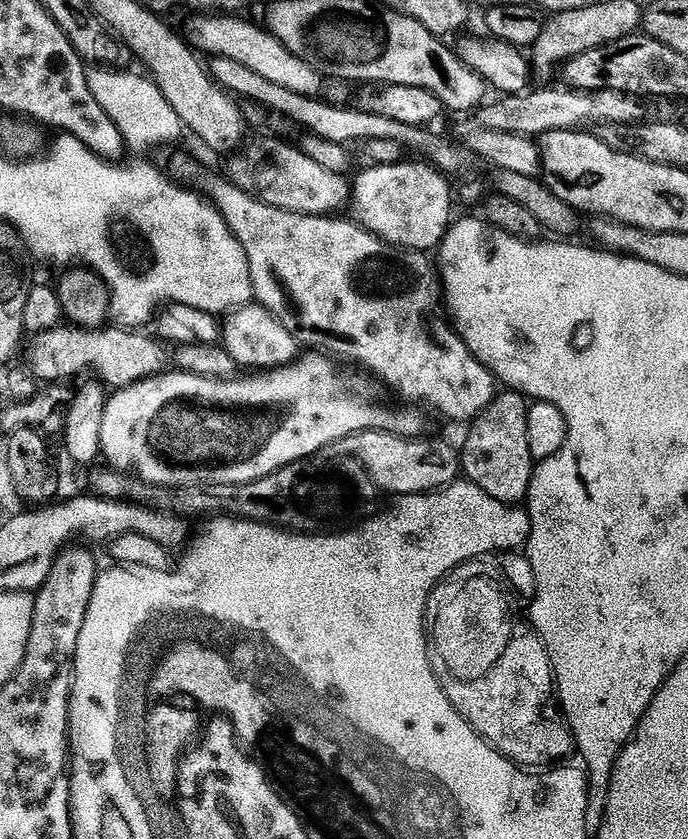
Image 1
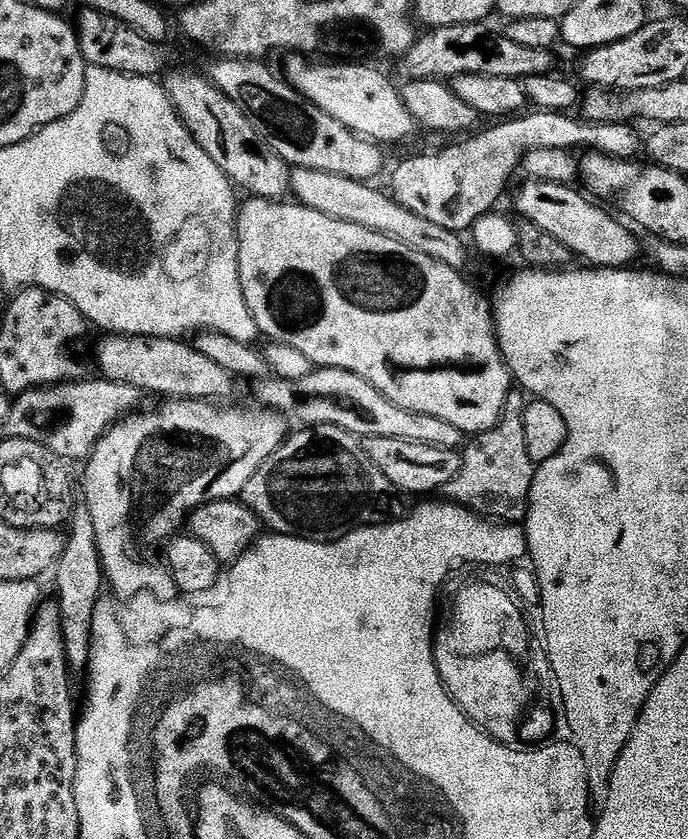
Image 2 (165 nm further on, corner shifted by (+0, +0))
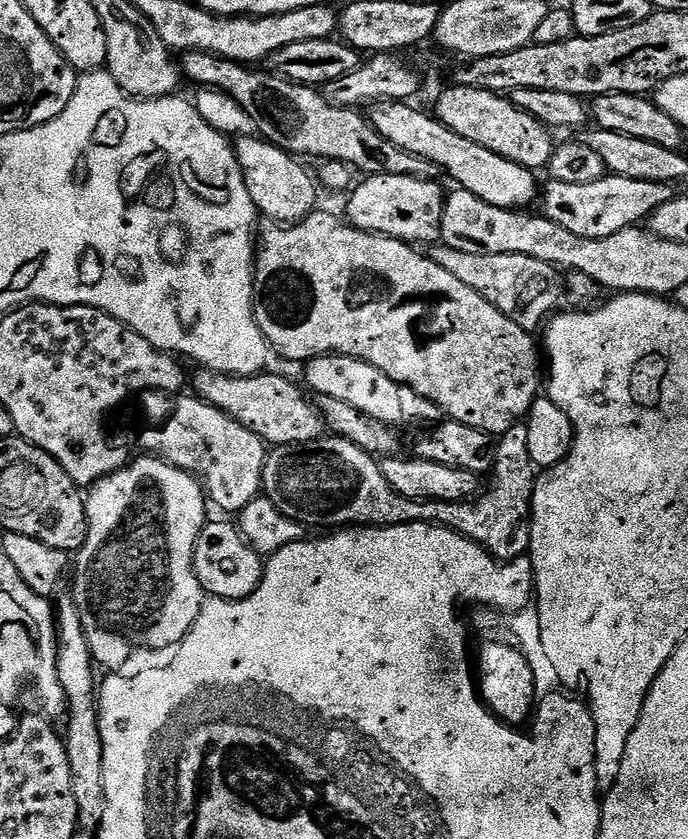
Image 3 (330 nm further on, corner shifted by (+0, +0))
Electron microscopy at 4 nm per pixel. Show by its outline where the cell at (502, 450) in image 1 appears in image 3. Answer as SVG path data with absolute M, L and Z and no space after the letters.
M517 422L499 437L496 450L496 464L492 467L490 479L478 498L446 502L445 500L410 500L398 494L386 482L377 457L360 449L352 441L340 436L325 434L319 440L305 444L276 446L265 455L264 473L260 479L262 492L281 514L305 529L344 530L349 526L387 526L390 524L437 524L448 528L459 536L465 536L492 555L496 560L507 562L529 555L532 547L532 495L536 489L538 469L530 458L528 425Z

